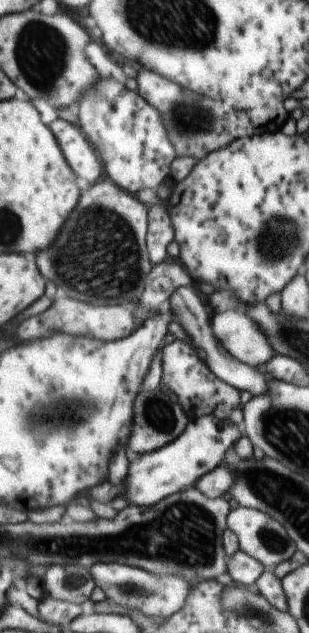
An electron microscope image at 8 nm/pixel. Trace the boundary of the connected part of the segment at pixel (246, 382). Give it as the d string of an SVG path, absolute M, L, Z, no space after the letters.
M190 282L190 285L176 287L176 289L170 293L170 297L166 299L166 305L167 310L172 313L172 319L175 317L180 319L180 325L186 336L190 339L190 345L194 347L193 350L196 352L198 359L201 360L218 379L230 384L230 387L234 387L238 392L248 391L250 395L266 395L266 393L268 393L268 377L266 377L266 373L264 372L264 366L250 367L250 365L240 363L232 358L230 354L222 348L220 343L214 339L206 317L204 305L202 305L202 298L199 295L196 285L194 282Z

